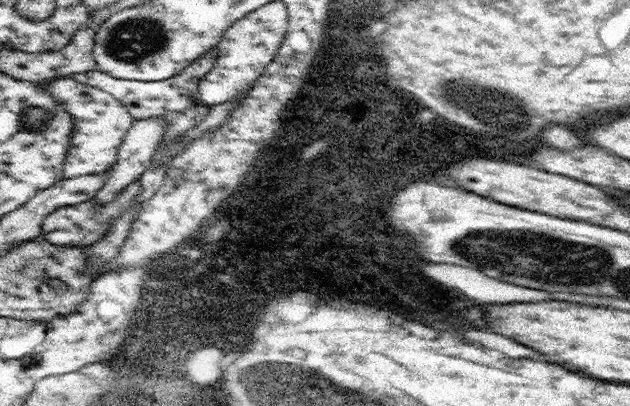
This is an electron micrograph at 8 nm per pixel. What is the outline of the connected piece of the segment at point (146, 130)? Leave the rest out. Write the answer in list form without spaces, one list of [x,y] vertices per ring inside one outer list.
[[[162,118],[134,120],[132,128],[126,132],[126,136],[124,136],[124,140],[122,140],[122,144],[120,144],[120,148],[118,148],[116,164],[108,170],[110,178],[108,178],[106,184],[96,192],[96,196],[92,198],[92,202],[96,202],[98,206],[108,204],[108,202],[112,202],[112,200],[118,196],[118,192],[122,192],[122,190],[128,188],[134,180],[138,180],[138,178],[148,170],[150,160],[152,160],[152,156],[156,154],[156,146],[158,146],[158,142],[162,140],[166,128],[168,128],[168,124],[166,124]]]

